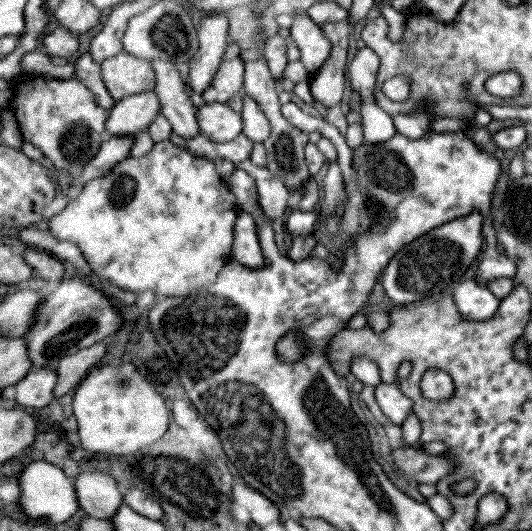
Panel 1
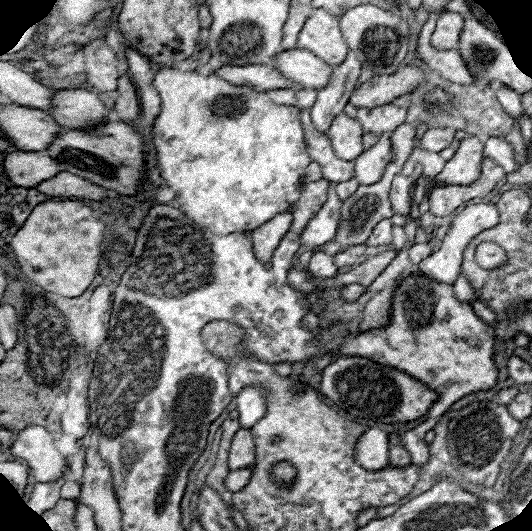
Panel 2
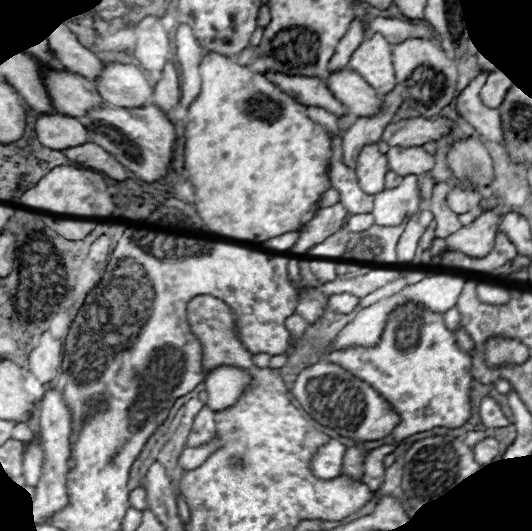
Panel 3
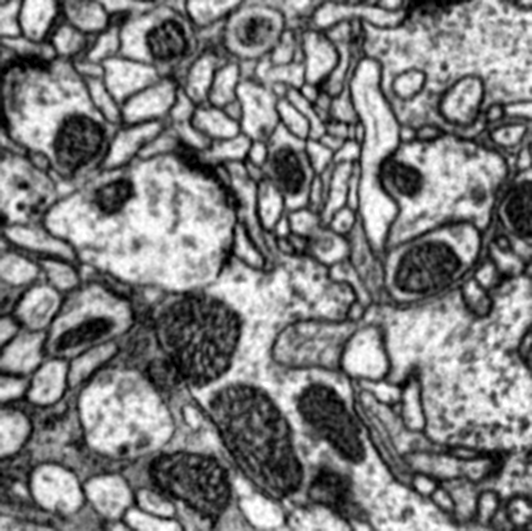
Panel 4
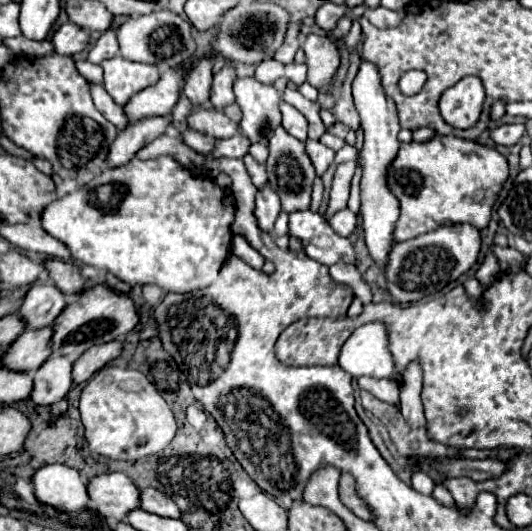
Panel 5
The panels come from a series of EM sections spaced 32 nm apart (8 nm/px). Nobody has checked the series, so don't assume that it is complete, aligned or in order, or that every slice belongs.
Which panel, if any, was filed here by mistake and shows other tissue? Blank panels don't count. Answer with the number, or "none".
none

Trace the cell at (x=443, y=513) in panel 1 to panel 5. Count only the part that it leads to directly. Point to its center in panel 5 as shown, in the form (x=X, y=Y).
(x=441, y=494)

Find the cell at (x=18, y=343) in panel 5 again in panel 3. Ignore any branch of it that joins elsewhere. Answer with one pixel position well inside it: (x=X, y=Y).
(x=71, y=96)

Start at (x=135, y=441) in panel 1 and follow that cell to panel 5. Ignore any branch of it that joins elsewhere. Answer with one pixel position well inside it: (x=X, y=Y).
(x=123, y=415)

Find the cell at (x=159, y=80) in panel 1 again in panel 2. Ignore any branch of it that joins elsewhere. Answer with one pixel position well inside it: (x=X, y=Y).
(x=331, y=100)

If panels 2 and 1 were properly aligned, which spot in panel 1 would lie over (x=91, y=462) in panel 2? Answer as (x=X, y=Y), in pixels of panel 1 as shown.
(x=306, y=526)

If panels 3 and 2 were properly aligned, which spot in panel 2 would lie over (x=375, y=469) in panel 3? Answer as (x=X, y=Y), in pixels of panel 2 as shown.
(x=421, y=447)

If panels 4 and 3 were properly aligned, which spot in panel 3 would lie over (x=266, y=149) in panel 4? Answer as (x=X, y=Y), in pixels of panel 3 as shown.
(x=368, y=228)

